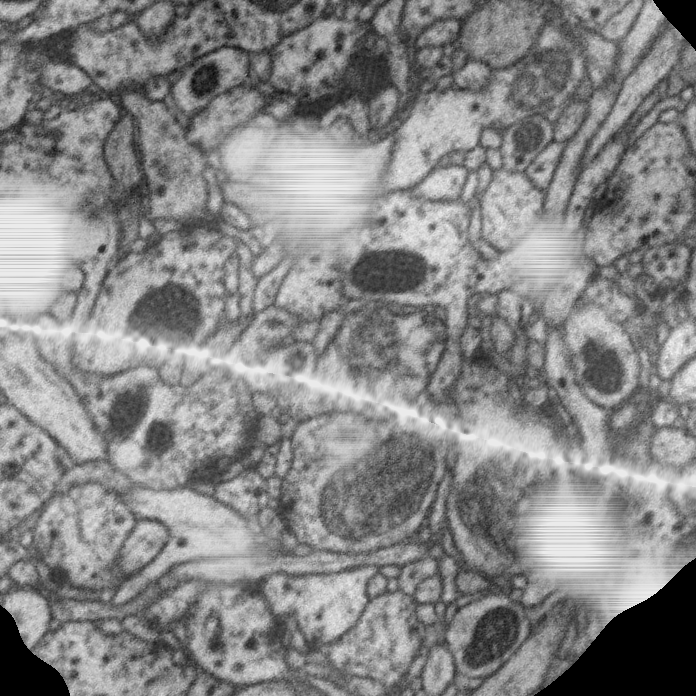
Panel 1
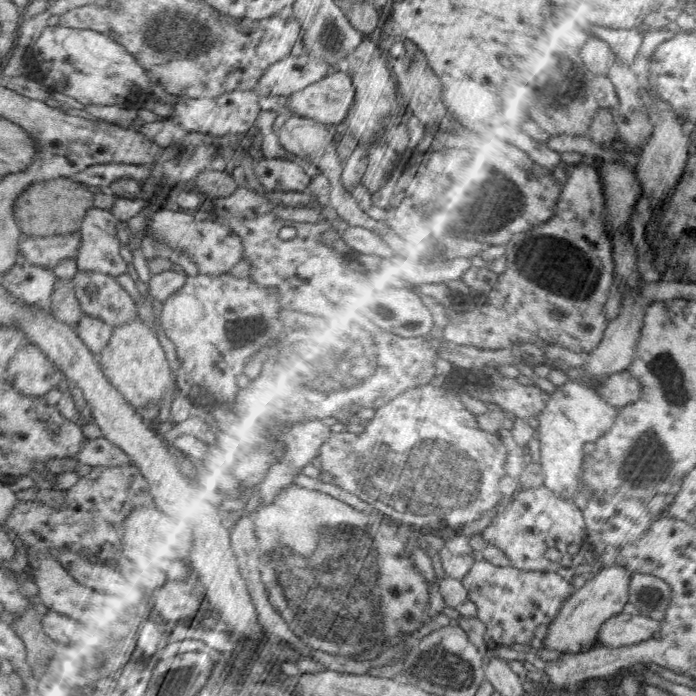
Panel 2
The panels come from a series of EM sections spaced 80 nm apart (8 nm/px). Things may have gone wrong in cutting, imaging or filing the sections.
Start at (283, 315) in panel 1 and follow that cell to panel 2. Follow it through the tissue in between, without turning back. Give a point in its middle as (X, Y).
(414, 272)

